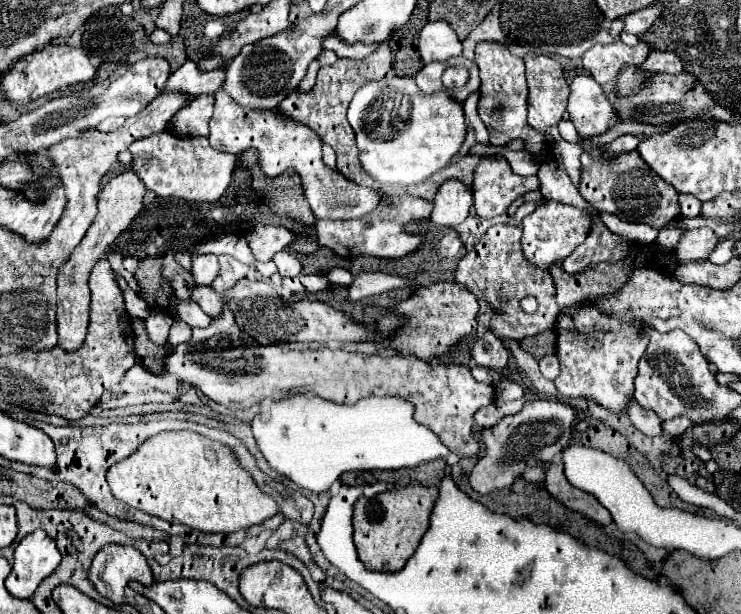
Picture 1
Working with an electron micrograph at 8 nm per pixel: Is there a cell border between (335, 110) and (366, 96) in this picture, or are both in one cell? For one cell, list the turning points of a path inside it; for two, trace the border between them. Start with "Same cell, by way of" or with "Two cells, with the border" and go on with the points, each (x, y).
Two cells, with the border (375, 180), (365, 175), (360, 166), (355, 134), (350, 123), (347, 121), (347, 111), (354, 94), (366, 82), (379, 80), (391, 71)

